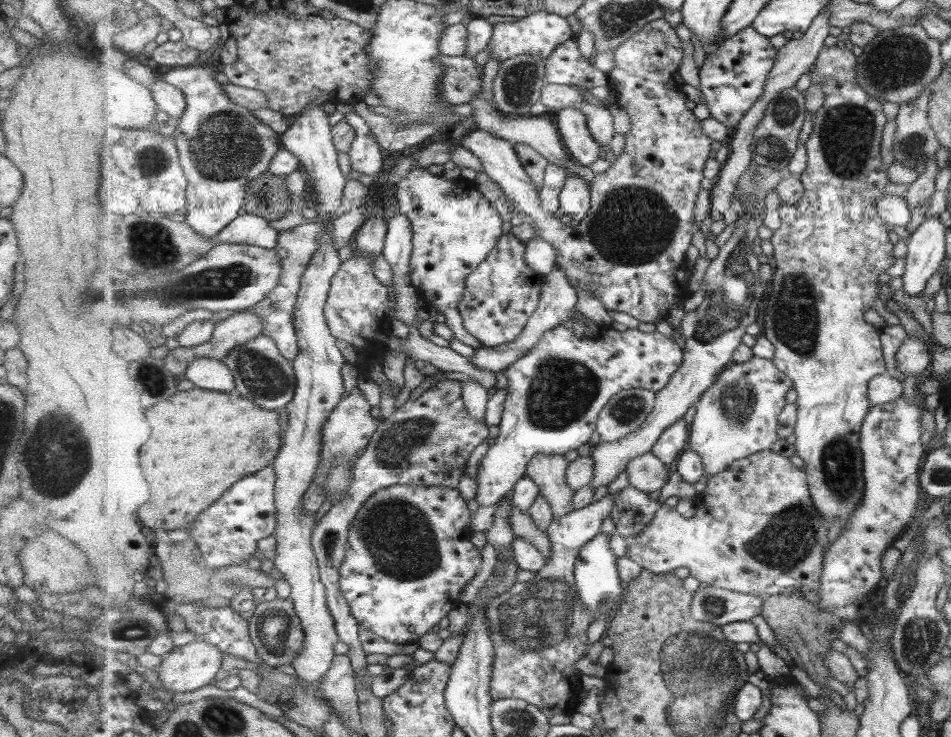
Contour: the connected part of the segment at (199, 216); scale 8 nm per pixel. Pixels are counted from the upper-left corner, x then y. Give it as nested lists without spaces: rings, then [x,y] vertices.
[[[197,64],[160,69],[160,78],[180,88],[188,104],[172,135],[188,179],[185,222],[213,238],[240,216],[247,188],[269,171],[275,156],[283,150],[281,135],[261,122],[251,109],[237,104],[217,80],[217,72],[216,67]]]

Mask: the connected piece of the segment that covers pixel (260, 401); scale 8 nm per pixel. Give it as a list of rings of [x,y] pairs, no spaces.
[[[261,334],[256,339],[239,344],[229,351],[224,361],[235,375],[236,390],[263,408],[276,411],[285,410],[294,399],[298,385],[294,361],[282,355],[273,337]]]

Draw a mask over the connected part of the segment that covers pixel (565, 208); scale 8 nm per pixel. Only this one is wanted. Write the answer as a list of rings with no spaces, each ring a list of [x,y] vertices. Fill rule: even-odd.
[[[568,176],[564,190],[560,195],[560,213],[569,215],[575,221],[583,221],[591,212],[591,186],[579,176]]]

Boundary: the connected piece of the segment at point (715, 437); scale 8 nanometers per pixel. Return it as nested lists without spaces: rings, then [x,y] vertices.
[[[753,356],[742,363],[732,362],[720,373],[715,384],[706,390],[698,400],[694,422],[690,428],[689,448],[695,449],[703,459],[706,476],[723,472],[735,460],[741,460],[752,454],[775,448],[778,441],[783,438],[778,431],[780,427],[780,416],[787,406],[787,392],[794,388],[794,382],[781,372],[773,360],[765,360]]]

